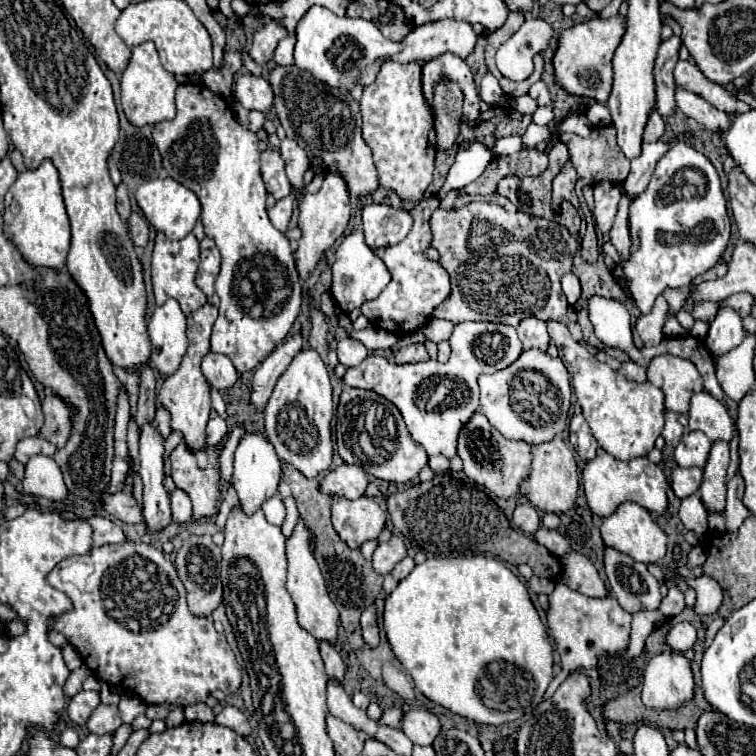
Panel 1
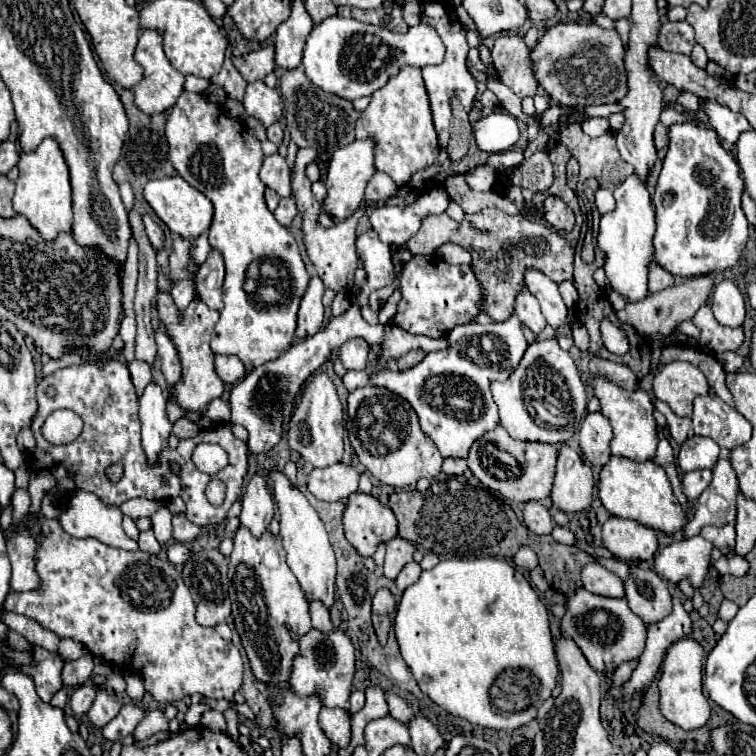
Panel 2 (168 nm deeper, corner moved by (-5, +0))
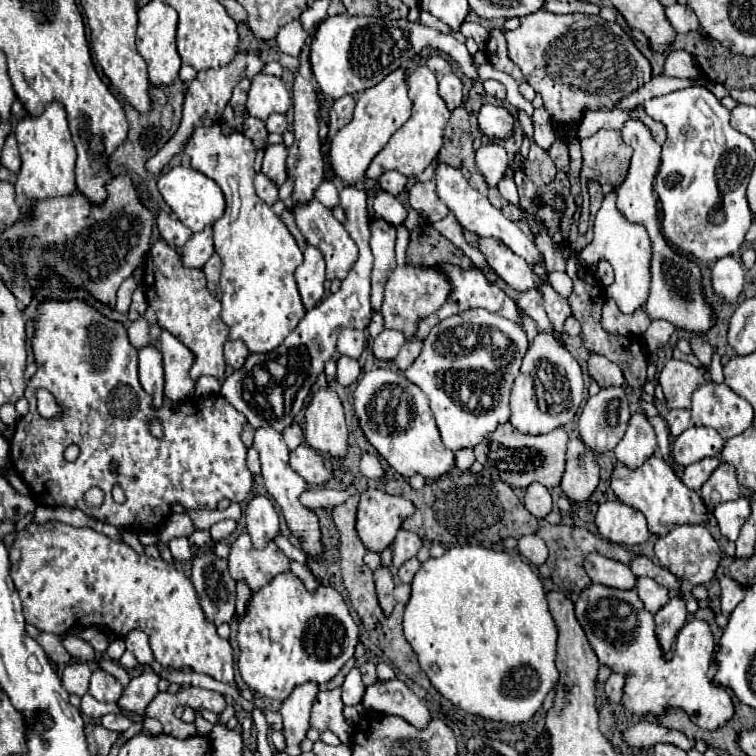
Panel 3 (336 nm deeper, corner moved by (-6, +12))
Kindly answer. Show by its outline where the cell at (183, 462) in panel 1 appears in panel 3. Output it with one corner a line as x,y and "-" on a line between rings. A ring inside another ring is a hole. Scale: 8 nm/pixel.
44,298
36,310
38,316
34,320
32,352
38,370
28,380
24,392
30,402
30,412
16,422
16,432
10,448
10,460
22,480
32,488
32,500
36,504
50,508
80,508
88,516
106,520
116,528
132,526
134,532
156,534
166,524
166,518
170,516
174,504
182,504
184,510
216,510
216,504
222,498
242,502
248,496
254,478
246,468
246,446
240,440
246,418
224,396
190,396
184,400
184,408
180,408
180,402
164,398
162,408
154,408
152,396
146,394
138,382
138,350
130,344
128,330
122,322
108,320
82,298
-
38,388
46,388
56,398
62,414
52,420
40,418
36,410
-
150,418
162,420
164,438
154,438
150,434
-
70,444
80,446
80,456
74,462
64,460
64,450
-
116,484
124,488
124,504
116,504
112,500
110,492
-
92,486
104,490
104,502
96,510
90,510
84,502
84,494

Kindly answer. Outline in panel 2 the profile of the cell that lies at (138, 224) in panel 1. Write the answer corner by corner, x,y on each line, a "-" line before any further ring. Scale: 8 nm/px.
143,216
143,224
145,224
145,230
147,230
147,236
149,236
149,242
155,250
163,248
163,240
165,240
165,234
163,230
151,220
151,216

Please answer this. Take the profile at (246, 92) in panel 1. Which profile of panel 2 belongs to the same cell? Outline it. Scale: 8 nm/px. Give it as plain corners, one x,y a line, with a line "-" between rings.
265,82
247,84
243,106
249,116
259,118
265,126
271,126
281,116
281,98
275,88
269,88

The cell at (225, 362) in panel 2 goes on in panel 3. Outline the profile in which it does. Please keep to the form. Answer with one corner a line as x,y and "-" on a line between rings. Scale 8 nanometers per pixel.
240,340
226,342
226,346
224,346
224,358
226,358
226,364
230,364
234,370
242,368
242,364
246,362
248,356
250,356
250,350
246,348
244,342
240,342

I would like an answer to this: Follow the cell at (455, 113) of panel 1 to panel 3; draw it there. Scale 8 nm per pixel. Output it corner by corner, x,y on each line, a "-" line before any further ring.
464,106
452,110
452,116
444,128
444,146
438,154
438,160
444,160
446,164
460,168
460,172
464,172
464,178
472,184
472,188
488,196
494,208
504,208
508,204
498,194
498,190
488,188
484,184
484,178
476,172
474,148
472,148
472,136
470,136
470,120
468,120
468,112
464,110

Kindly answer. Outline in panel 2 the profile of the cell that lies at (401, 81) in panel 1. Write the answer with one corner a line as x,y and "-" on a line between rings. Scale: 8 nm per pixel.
403,66
397,76
371,96
371,104
363,110
355,136
375,142
375,168
389,174
397,186
403,186
415,172
429,168
437,160
439,140
419,68

